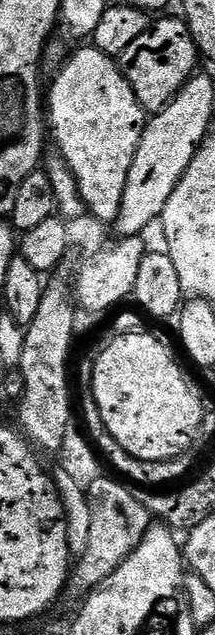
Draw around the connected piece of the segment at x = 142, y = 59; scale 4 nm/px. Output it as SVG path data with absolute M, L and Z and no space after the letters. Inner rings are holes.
M177 16L177 18L161 18L158 22L156 19L150 25L149 30L143 32L143 36L139 36L139 40L134 40L131 44L127 44L125 51L119 55L121 73L125 75L139 100L139 104L147 112L162 110L189 83L189 79L193 77L198 69L197 62L199 63L197 45L193 37L189 35L189 25L185 23L184 17L181 16Z

